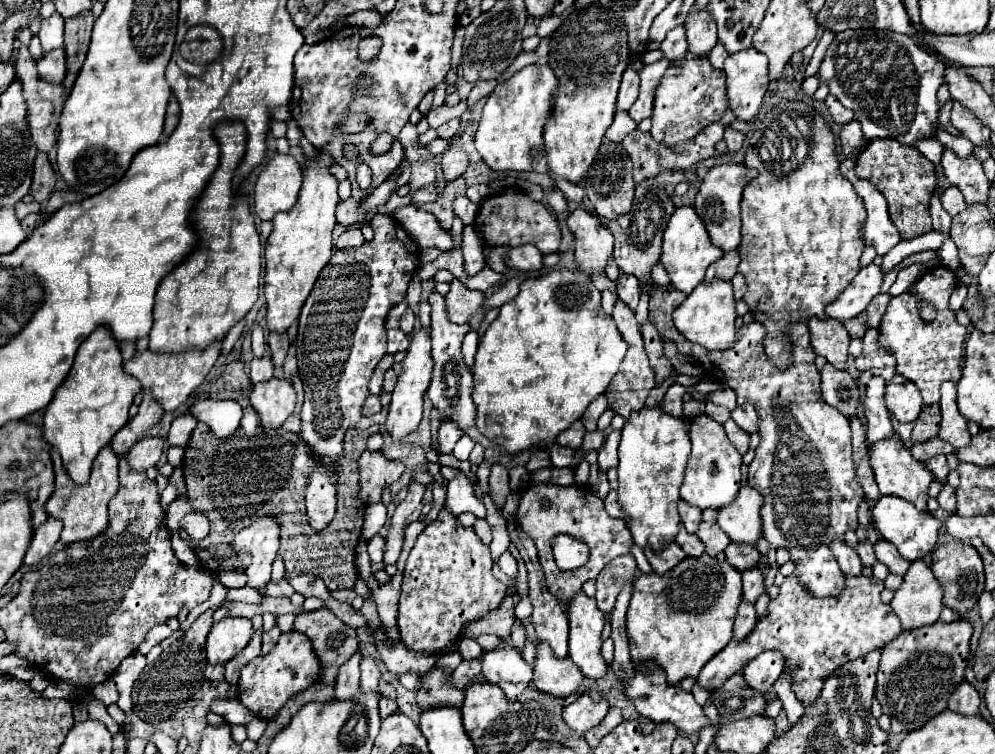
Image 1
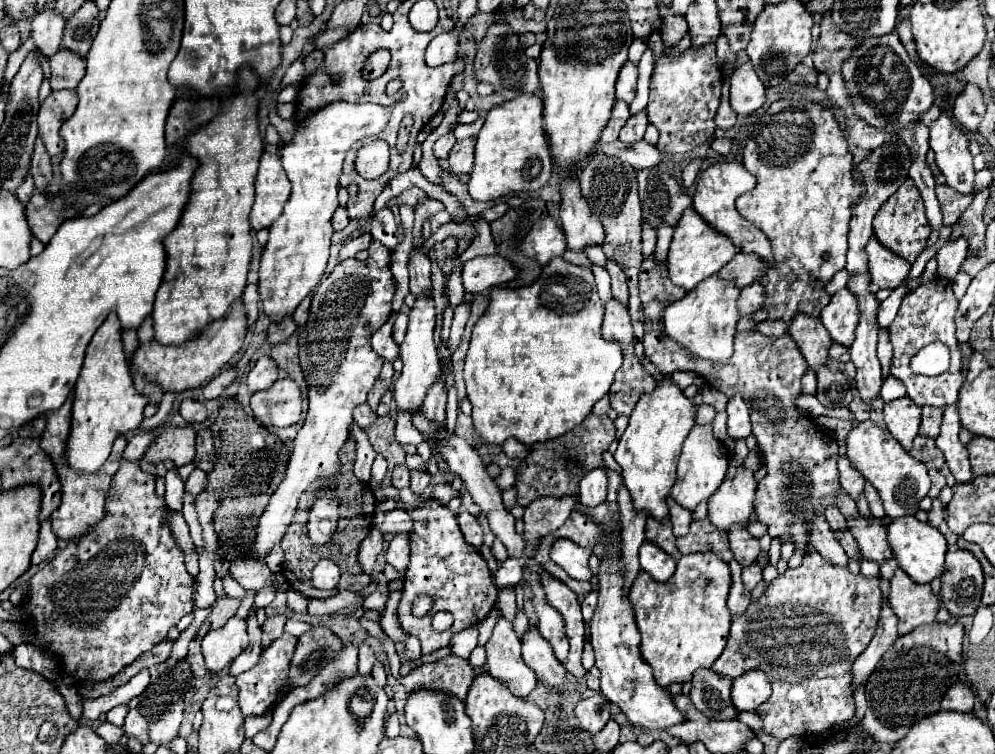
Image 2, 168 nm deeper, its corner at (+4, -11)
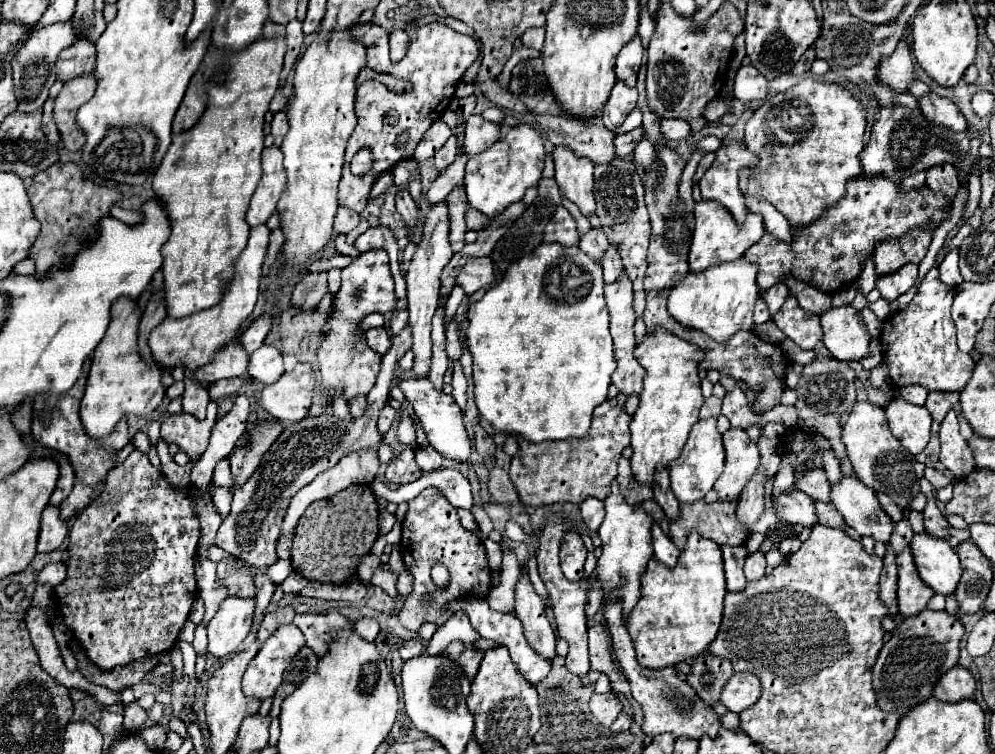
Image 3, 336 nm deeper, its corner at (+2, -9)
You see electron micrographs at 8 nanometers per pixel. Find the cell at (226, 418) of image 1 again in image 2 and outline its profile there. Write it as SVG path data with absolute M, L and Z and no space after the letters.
M184 399L182 405L180 405L180 415L186 423L190 425L202 425L206 419L208 419L208 413L206 413L206 407L204 403L200 401L194 401L194 399Z

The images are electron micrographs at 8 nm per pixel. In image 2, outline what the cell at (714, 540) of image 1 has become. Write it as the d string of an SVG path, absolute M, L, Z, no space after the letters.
M708 519L692 521L690 533L686 537L678 539L678 549L682 555L712 551L716 557L722 557L724 561L730 561L730 557L732 557L732 553L728 549L728 533L714 529L714 525L708 523Z

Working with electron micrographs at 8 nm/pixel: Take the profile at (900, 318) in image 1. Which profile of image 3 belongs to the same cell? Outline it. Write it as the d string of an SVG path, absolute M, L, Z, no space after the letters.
M930 269L910 305L892 313L888 317L890 325L884 321L880 345L894 387L902 389L906 385L924 385L928 391L960 391L968 383L974 361L956 345L956 327L950 317L954 295L956 289L940 281L938 269Z

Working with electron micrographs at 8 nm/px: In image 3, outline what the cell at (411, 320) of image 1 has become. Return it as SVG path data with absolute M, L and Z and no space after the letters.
M398 309L392 313L390 317L390 329L394 335L398 335L400 329L404 329L408 325L408 311L406 309Z

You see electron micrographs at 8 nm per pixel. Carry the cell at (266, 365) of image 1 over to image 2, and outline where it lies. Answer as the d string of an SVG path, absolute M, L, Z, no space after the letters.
M264 355L256 361L256 365L246 375L246 385L250 391L256 393L256 391L272 387L276 379L278 379L278 369L276 369L274 361L268 355Z

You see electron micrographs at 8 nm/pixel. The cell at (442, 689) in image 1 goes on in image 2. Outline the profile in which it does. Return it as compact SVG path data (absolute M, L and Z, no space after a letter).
M448 655L440 661L426 663L426 665L412 669L400 681L408 693L414 693L418 689L430 689L430 691L446 693L446 695L452 695L464 701L474 677L476 673L470 669L466 659Z

